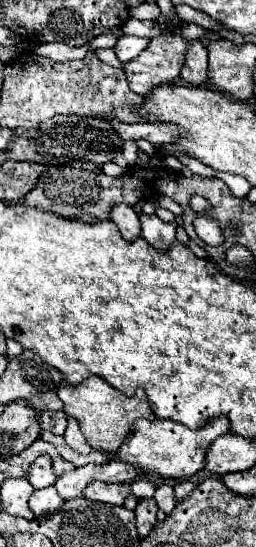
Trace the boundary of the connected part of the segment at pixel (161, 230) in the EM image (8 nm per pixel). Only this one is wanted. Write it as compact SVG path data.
M143 211L139 213L141 219L141 235L155 247L161 251L167 251L173 243L175 243L175 229L177 223L163 223L157 215L145 215Z

